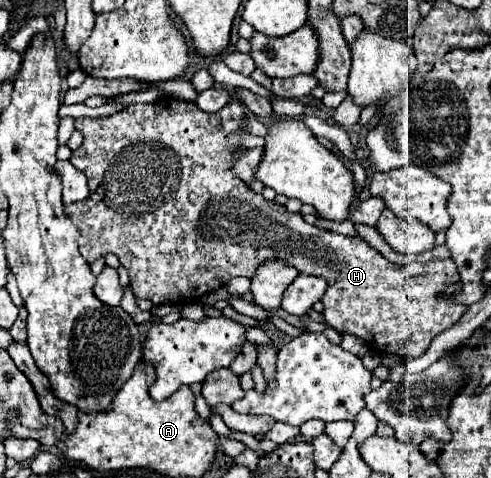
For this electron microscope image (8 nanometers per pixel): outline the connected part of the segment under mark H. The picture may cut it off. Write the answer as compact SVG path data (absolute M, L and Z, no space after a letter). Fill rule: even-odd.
M163 96L159 98L157 102L153 104L135 104L135 106L127 106L123 108L121 112L113 114L113 116L101 116L101 118L77 118L75 120L75 130L79 130L83 134L83 144L81 148L77 148L69 162L79 168L85 176L87 176L87 182L89 182L89 198L81 200L81 202L73 202L69 206L65 206L65 214L73 220L73 224L79 228L81 236L79 236L79 252L81 256L87 260L87 264L93 264L97 258L103 258L107 254L115 254L119 258L119 262L127 268L129 276L131 276L131 288L133 288L133 294L137 298L147 298L151 300L155 306L159 304L179 304L181 300L185 298L203 298L205 294L225 286L231 278L235 276L247 276L247 278L253 278L255 276L255 270L261 266L261 262L265 260L283 260L285 264L297 268L301 274L311 274L311 276L323 276L327 280L327 292L323 294L321 302L325 306L323 310L323 316L327 320L327 324L335 330L343 330L347 334L353 334L357 338L361 338L363 342L371 344L371 348L379 354L399 354L403 358L407 356L421 356L431 340L441 334L445 328L453 326L465 312L467 312L467 304L455 304L455 302L447 302L443 296L447 296L447 292L453 294L457 292L457 288L461 288L461 282L459 282L459 274L457 274L457 266L453 264L453 260L435 260L435 262L413 262L413 264L405 264L405 266L399 266L399 264L393 264L389 262L383 254L379 254L375 248L371 248L365 240L361 238L349 238L349 236L343 236L343 234L337 234L337 232L329 232L329 230L321 230L317 226L311 226L307 224L299 214L293 214L289 212L285 206L279 206L277 202L269 202L265 200L261 194L253 192L243 180L239 180L233 172L231 172L231 166L233 162L237 160L237 154L243 152L245 148L241 146L231 146L227 142L227 136L233 134L235 130L243 130L243 122L247 118L247 108L237 102L237 100L231 100L227 102L219 112L203 112L195 102L185 102L185 100L177 100L177 98L171 98L171 96Z

